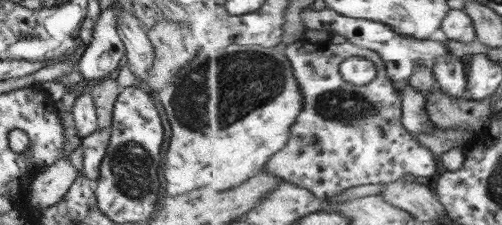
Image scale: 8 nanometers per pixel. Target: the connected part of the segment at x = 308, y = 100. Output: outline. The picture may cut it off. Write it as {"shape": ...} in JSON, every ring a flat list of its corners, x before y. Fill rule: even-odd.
{"shape":[[299,39,292,43,289,47,284,49,285,54,288,56,288,59,293,64,293,69,299,79,300,89,302,89,302,93,304,93,304,108,302,108,302,113,296,118,296,123,292,126,292,137,288,140,287,147,282,148,276,156,272,156,272,159,266,165,266,171,272,173,276,176,282,177,284,180,288,180,289,182,295,183,300,187,309,189,316,195,316,197,322,198,323,200,327,200,330,197,334,197,334,195,340,195,342,191,346,191,346,189,352,189,352,187,360,187,360,185,370,185,370,183,390,183,392,181,398,181,404,177,404,175,412,174,414,177,427,177,431,178,435,176,436,171,438,169,438,159,437,155,434,155,430,149,422,146,414,137,414,134,410,133,404,124,402,123,403,119,403,99,402,95,397,91,397,84,392,81,390,77,388,77,388,69,386,67,386,61,378,55,375,51,371,49,364,49,360,46,356,46,352,44,352,42,348,39,345,41,330,41,330,39,326,41,318,41,312,42,306,39],[350,57,364,57,364,59,370,59,370,61,374,61,376,63,376,69,378,69,378,75,375,81,372,81,370,84,366,85,356,85,346,81,344,77,342,77,342,63,346,61,346,59,350,59]]}

